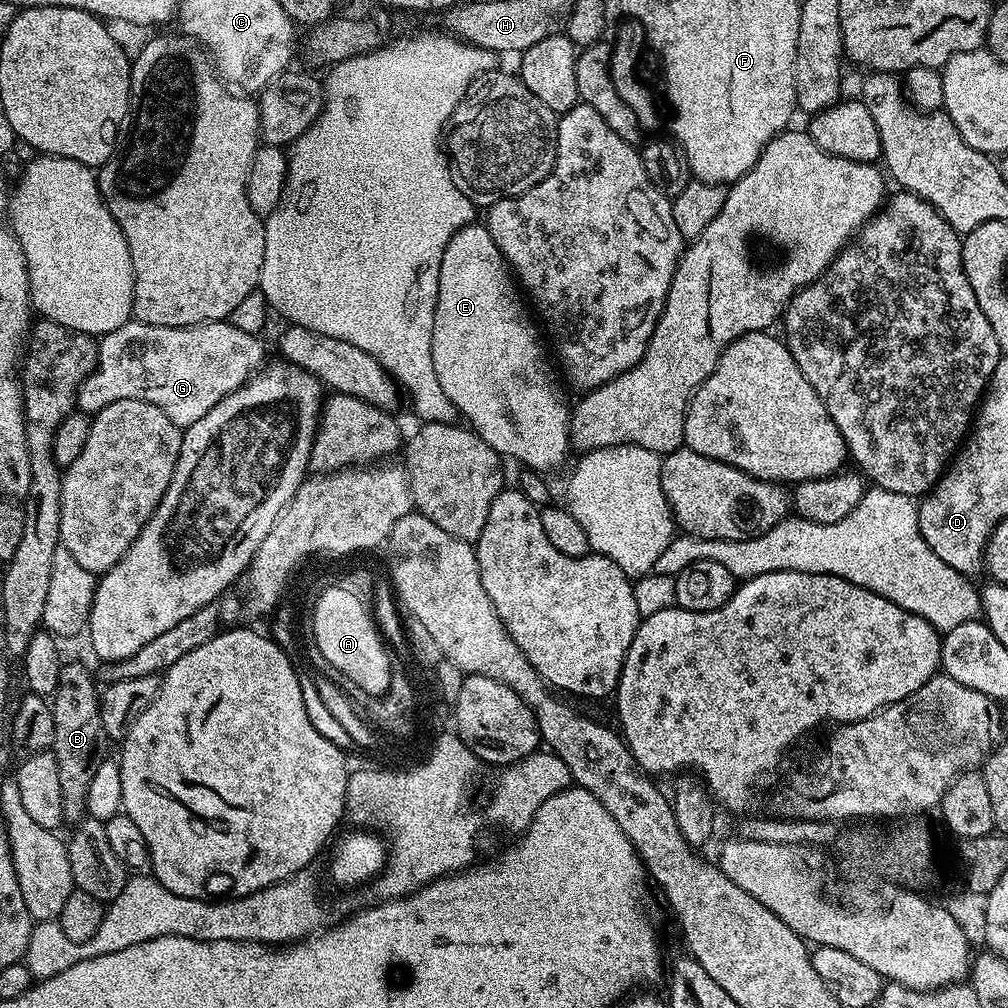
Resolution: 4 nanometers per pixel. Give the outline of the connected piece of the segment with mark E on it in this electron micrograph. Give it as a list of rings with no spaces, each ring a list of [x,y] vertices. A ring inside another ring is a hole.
[[[473,222],[458,230],[446,246],[446,254],[442,254],[442,266],[438,274],[438,302],[434,310],[432,335],[434,374],[438,374],[438,382],[446,398],[454,402],[472,431],[494,451],[500,453],[501,457],[508,459],[509,456],[524,464],[520,466],[525,469],[549,474],[568,460],[572,414],[570,404],[564,401],[561,381],[558,376],[556,381],[548,365],[548,356],[540,345],[540,336],[527,311],[529,309],[518,281],[498,246],[494,246],[494,238],[490,238],[488,227]]]

